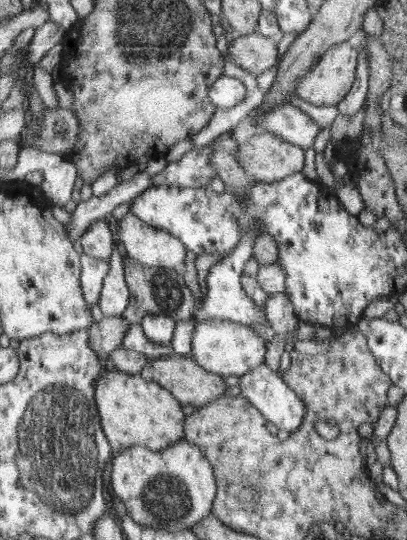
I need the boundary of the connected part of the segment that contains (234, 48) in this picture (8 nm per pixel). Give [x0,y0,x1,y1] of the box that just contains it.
[228,31,282,77]

